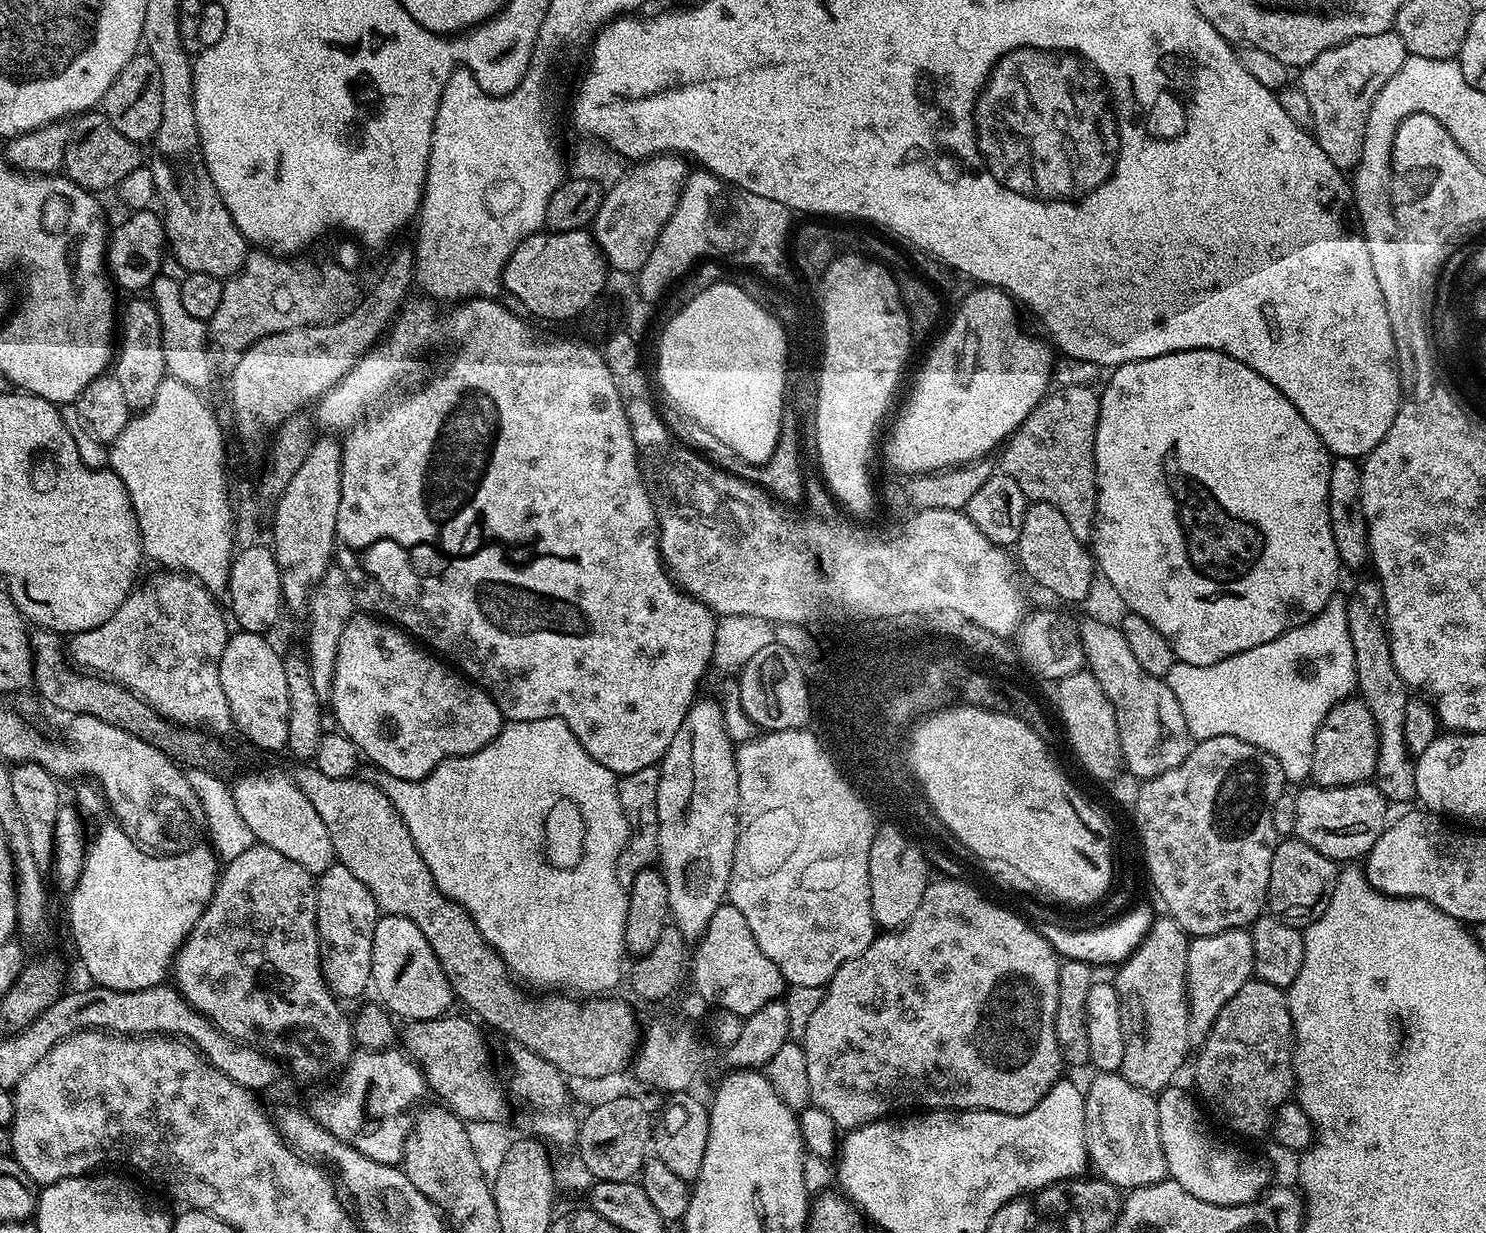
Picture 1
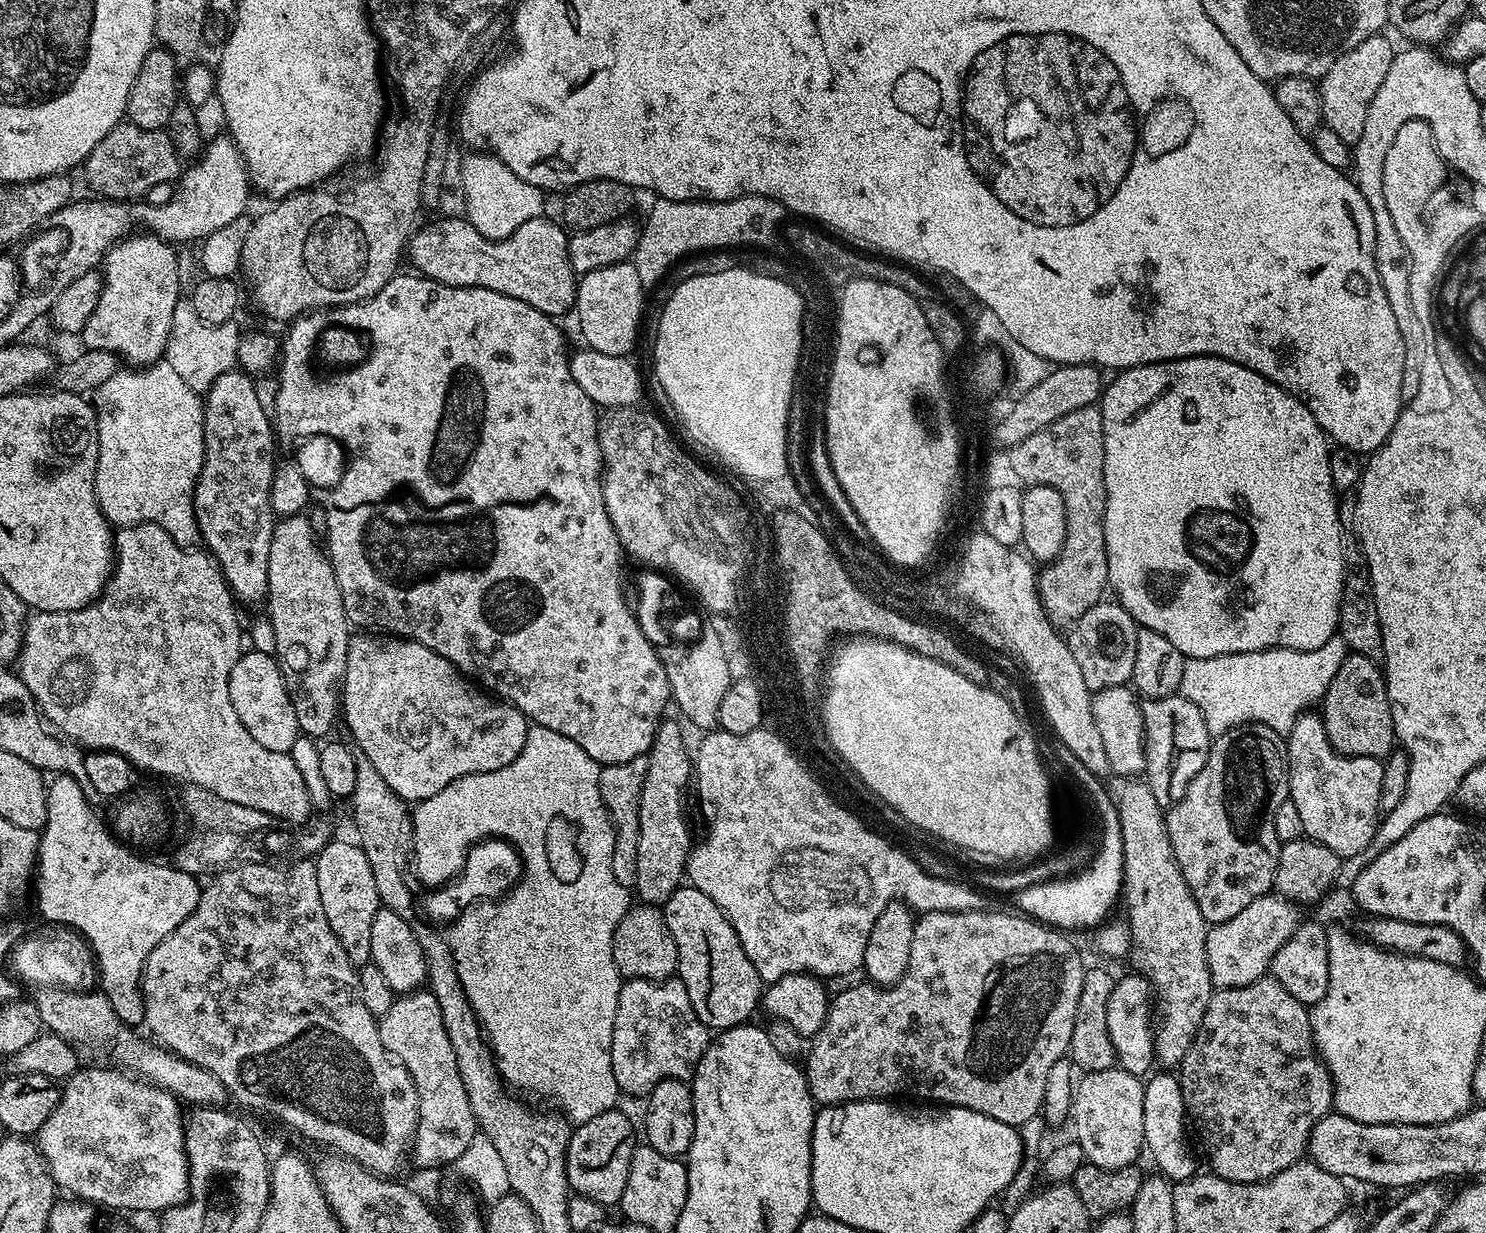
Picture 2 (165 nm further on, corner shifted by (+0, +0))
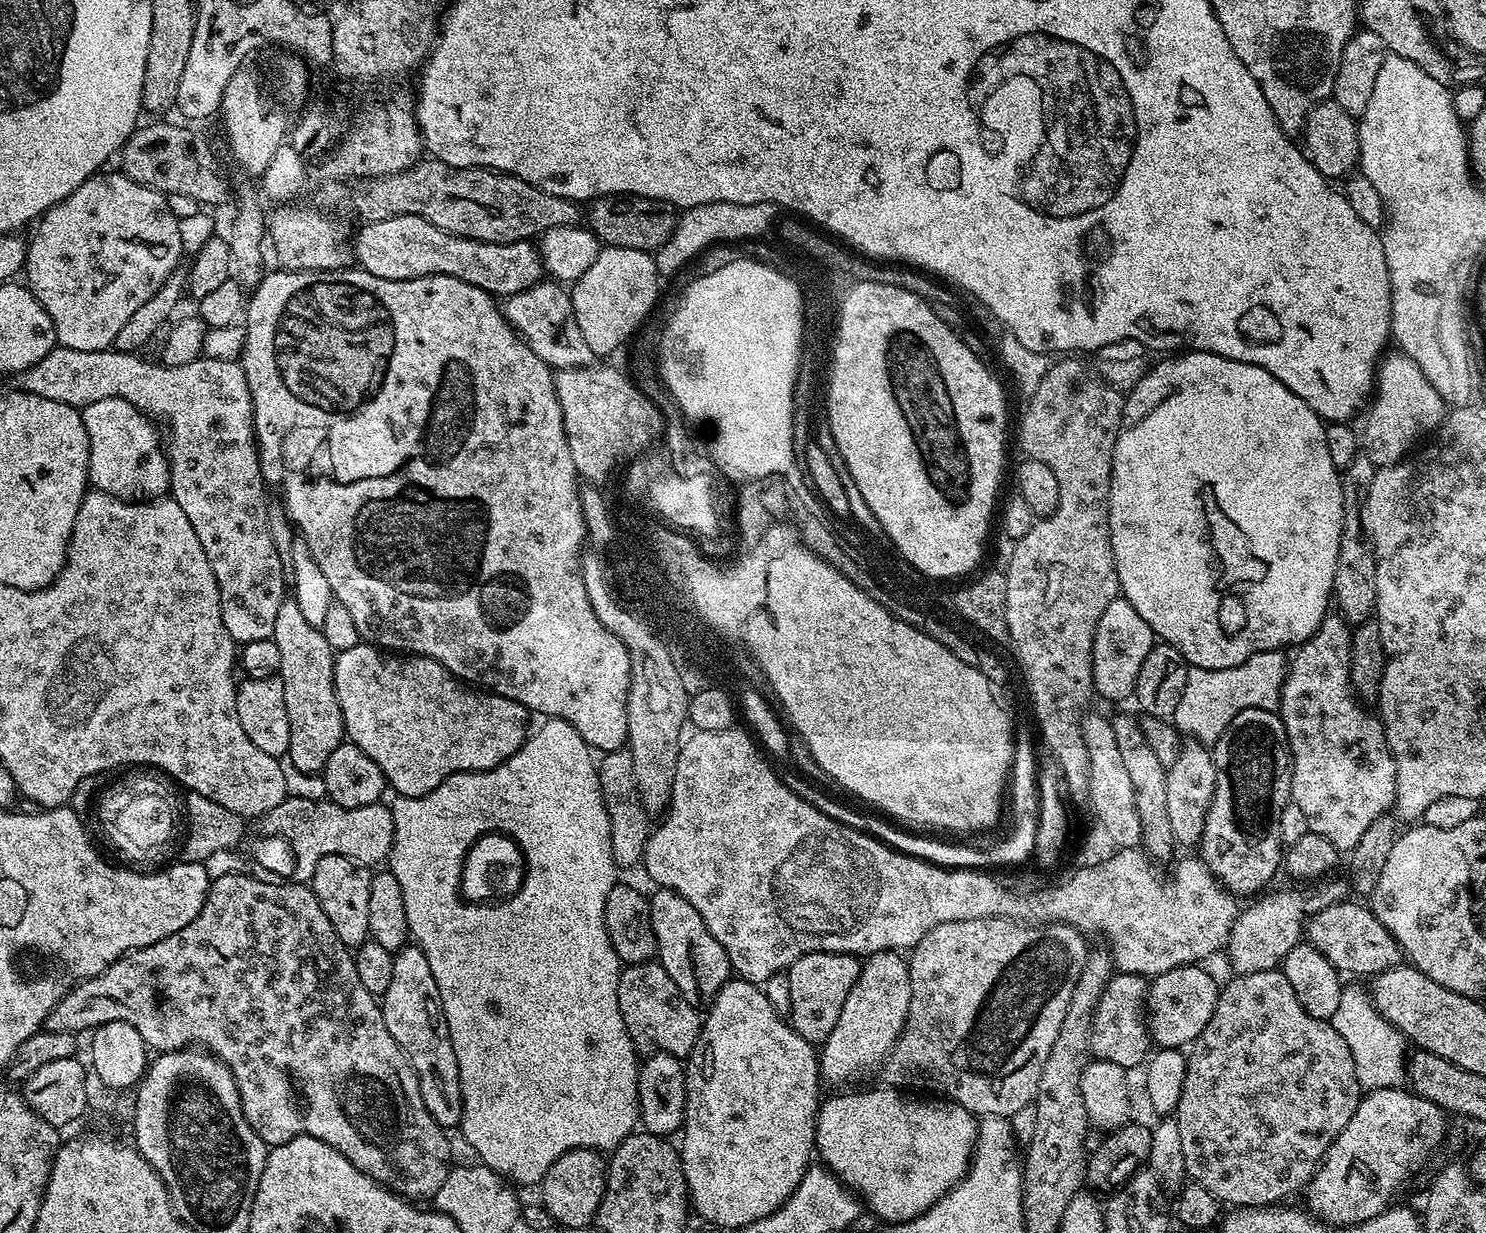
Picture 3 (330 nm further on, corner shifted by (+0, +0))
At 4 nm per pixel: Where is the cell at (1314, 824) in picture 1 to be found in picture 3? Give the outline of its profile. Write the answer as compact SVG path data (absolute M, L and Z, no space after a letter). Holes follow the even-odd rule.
M1329 614L1325 616L1324 621L1318 626L1314 633L1305 644L1299 645L1295 649L1296 657L1291 657L1288 665L1288 674L1284 677L1282 694L1280 695L1280 706L1278 715L1280 721L1286 726L1286 738L1288 739L1288 749L1292 752L1292 798L1291 803L1296 804L1304 813L1308 823L1308 831L1314 834L1322 834L1342 854L1348 854L1352 848L1356 847L1359 838L1374 823L1374 820L1384 813L1391 813L1396 803L1396 759L1390 754L1390 746L1386 742L1384 726L1380 723L1379 715L1367 712L1358 699L1357 693L1353 689L1351 682L1351 640L1353 629L1347 620L1339 614Z

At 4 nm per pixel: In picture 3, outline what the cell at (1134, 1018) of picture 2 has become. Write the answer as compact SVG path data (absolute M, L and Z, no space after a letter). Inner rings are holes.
M1184 964L1181 968L1166 970L1166 974L1155 977L1148 986L1146 1001L1146 1023L1153 1045L1160 1048L1179 1048L1191 1045L1193 1040L1206 1030L1210 1014L1220 997L1221 985L1207 972L1207 967Z

